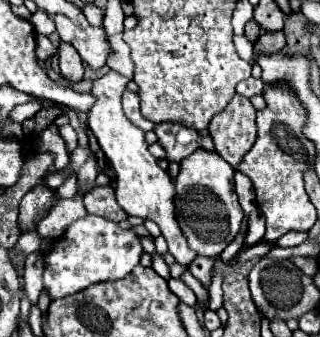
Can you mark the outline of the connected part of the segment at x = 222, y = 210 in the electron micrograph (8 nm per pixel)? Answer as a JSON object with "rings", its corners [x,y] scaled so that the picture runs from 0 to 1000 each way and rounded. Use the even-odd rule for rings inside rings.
{"rings":[[[613,442],[563,478],[563,513],[544,537],[550,656],[588,709],[588,727],[638,763],[681,763],[744,697],[763,650],[744,579],[731,567],[731,501],[669,448]]]}

